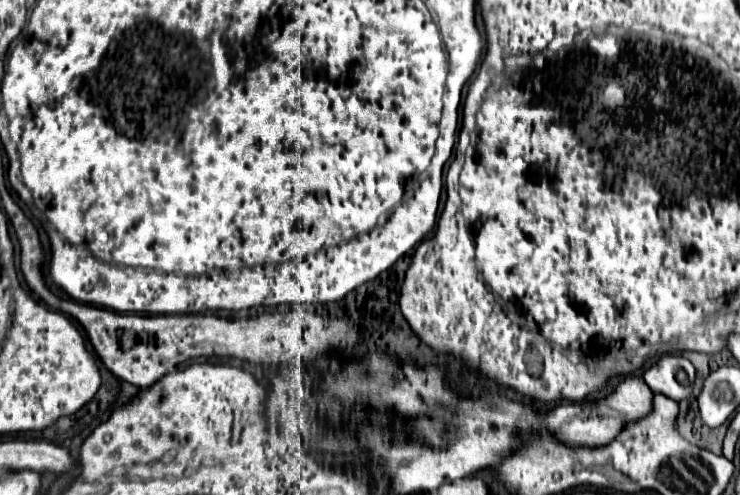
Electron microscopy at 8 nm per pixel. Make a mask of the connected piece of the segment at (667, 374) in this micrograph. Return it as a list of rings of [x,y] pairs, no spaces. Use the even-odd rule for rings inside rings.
[[[668,353],[646,369],[644,381],[656,393],[664,393],[674,401],[692,397],[692,385],[696,379],[694,365],[684,355]]]

